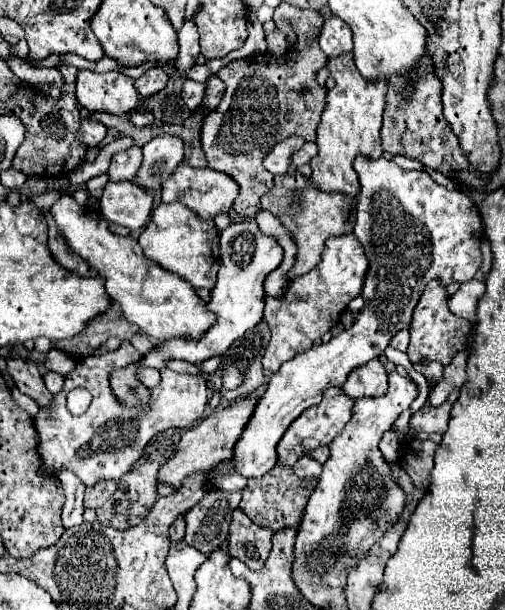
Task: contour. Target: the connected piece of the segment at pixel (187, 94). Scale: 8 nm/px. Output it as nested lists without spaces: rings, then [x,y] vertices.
[[[186,81],[184,83],[184,89],[182,89],[182,99],[186,101],[186,105],[190,107],[190,111],[194,111],[202,99],[204,99],[204,89],[206,85],[204,83],[198,83],[198,81]]]

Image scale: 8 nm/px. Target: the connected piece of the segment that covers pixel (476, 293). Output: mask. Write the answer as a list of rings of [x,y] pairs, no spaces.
[[[480,279],[462,283],[460,289],[450,297],[450,309],[458,317],[462,317],[470,323],[476,323],[476,309],[478,309],[478,301],[484,295],[484,291],[486,291],[486,287],[484,287],[484,281],[480,281]]]

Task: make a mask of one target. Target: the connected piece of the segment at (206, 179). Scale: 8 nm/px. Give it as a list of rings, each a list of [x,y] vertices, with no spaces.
[[[178,165],[176,171],[172,173],[172,177],[166,179],[166,183],[162,185],[162,203],[180,201],[190,211],[194,211],[202,221],[210,221],[220,213],[228,213],[228,209],[232,207],[232,203],[238,195],[240,195],[238,183],[230,175],[214,171],[210,167],[194,169],[188,165]]]

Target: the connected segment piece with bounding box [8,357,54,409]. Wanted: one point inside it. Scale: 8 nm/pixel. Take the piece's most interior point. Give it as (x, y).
(26, 376)

